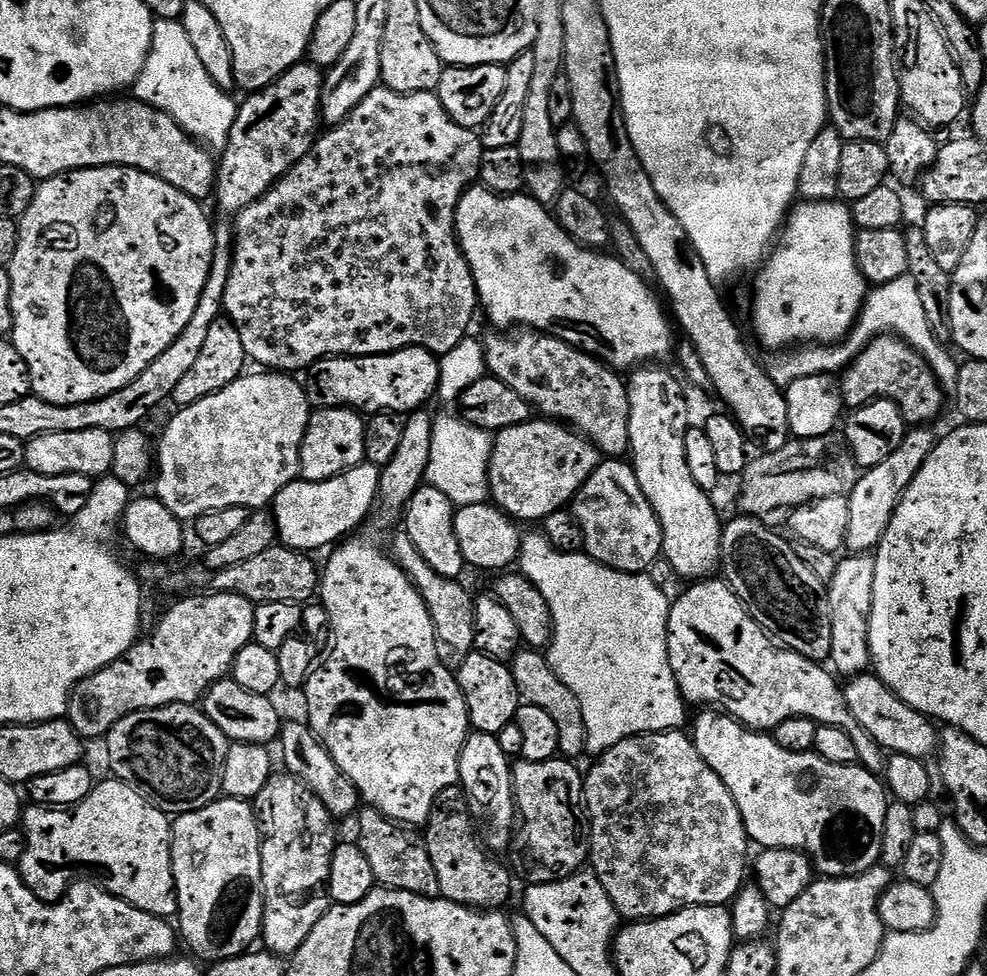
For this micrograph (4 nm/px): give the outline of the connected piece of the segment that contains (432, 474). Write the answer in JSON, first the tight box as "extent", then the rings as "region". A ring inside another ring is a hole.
{"extent":[424,418,492,508],"region":[[[459,418],[433,419],[430,462],[424,475],[426,483],[434,486],[434,490],[442,490],[457,508],[489,503],[488,463],[492,457],[492,442],[489,433]]]}

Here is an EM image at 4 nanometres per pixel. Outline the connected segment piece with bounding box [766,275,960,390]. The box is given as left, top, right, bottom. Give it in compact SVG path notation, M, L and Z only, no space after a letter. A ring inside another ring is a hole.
M909 275L898 278L889 284L873 287L869 291L868 299L864 301L864 308L860 312L860 318L857 320L855 328L848 333L843 342L831 346L804 346L799 350L777 355L780 357L772 365L769 363L766 371L772 381L781 386L791 384L797 376L836 374L847 368L852 359L871 340L881 334L899 336L927 360L945 389L955 389L960 364L947 352L949 349L936 340L934 331L931 330L930 323L927 321L925 307L922 306L921 297L918 295L918 288Z

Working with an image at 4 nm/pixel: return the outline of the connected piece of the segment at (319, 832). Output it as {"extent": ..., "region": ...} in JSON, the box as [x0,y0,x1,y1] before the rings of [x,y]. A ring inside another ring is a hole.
{"extent":[260,774,338,958],"region":[[[291,774],[273,775],[269,780],[266,789],[268,804],[272,807],[272,825],[267,825],[266,835],[263,837],[260,849],[262,850],[262,886],[264,887],[264,931],[262,933],[262,944],[273,956],[281,958],[291,958],[310,938],[310,930],[318,926],[320,917],[324,915],[325,905],[320,905],[318,901],[312,900],[309,904],[300,904],[304,900],[307,892],[312,892],[315,888],[323,889],[328,882],[330,874],[330,862],[338,843],[334,818],[318,802],[305,784],[296,779]]]}

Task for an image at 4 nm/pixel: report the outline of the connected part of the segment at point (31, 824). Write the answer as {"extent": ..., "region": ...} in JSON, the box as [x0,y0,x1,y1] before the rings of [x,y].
{"extent":[18,778,177,918],"region":[[[108,778],[105,784],[97,783],[90,795],[73,808],[25,807],[22,831],[24,853],[20,855],[18,871],[24,884],[40,900],[54,904],[67,894],[75,881],[91,878],[99,882],[105,892],[133,904],[138,910],[165,918],[177,915],[176,883],[172,869],[172,820],[168,813],[155,808],[129,784]]]}

